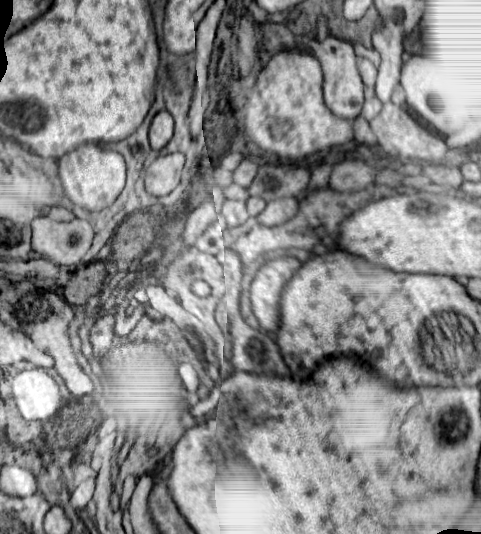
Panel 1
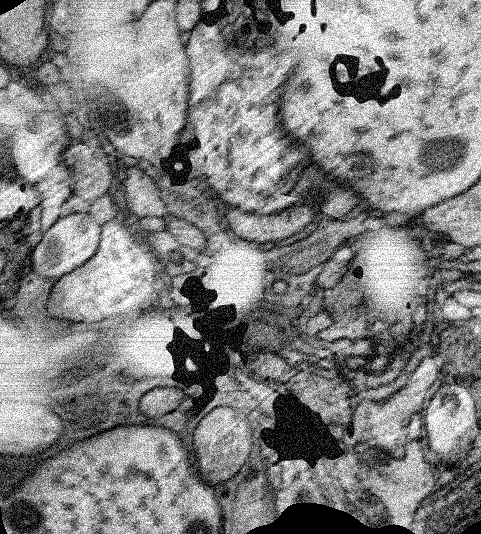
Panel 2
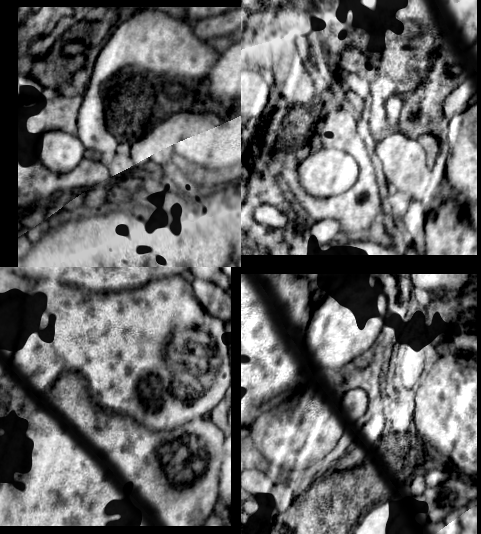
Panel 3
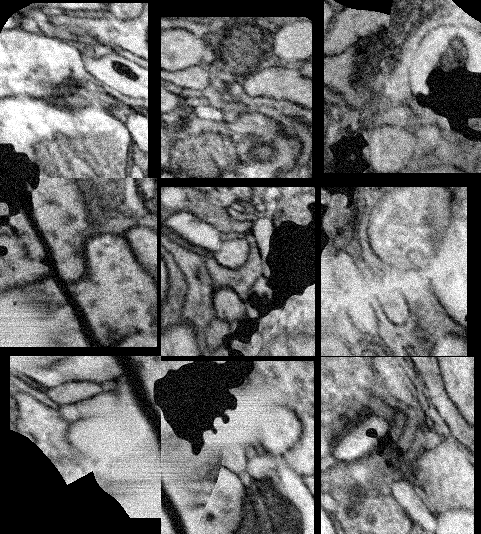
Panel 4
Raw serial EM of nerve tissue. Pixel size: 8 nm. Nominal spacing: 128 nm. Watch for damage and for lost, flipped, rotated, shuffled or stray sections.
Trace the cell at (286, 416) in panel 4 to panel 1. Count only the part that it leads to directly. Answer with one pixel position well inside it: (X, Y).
(344, 91)

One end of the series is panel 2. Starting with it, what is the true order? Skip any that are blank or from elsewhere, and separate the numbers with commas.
2, 1, 4, 3

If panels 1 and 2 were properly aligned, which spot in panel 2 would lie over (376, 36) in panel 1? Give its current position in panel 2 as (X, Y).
(16, 224)

